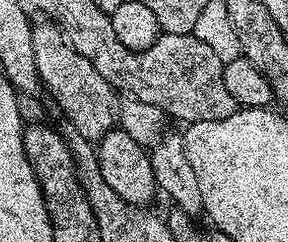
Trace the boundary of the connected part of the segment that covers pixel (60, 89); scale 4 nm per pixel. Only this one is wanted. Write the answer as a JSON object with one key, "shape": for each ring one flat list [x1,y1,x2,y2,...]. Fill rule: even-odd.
{"shape":[[36,22,32,26,32,39,34,60,39,78,46,90,51,90,56,105,63,110,63,115,67,118,66,122,75,127,77,133,81,133,81,137,92,141,102,139,117,123,116,88,112,87,109,81,105,81,105,77,101,77,101,73,97,73,97,69,93,69,93,65,89,65,89,61,85,61,85,57,81,57,81,53,77,53,77,49,73,49,73,45,67,40,58,23]]}

